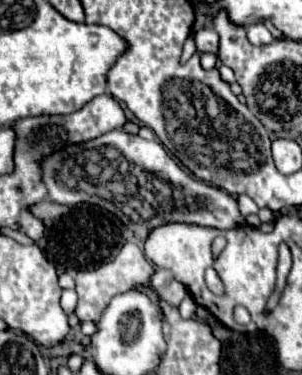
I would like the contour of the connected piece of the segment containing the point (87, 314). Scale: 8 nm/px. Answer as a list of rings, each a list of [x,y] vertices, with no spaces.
[[[126,243],[117,253],[106,263],[102,263],[100,267],[94,269],[80,269],[76,275],[76,293],[78,293],[78,307],[76,307],[76,317],[80,319],[80,323],[92,321],[98,323],[100,315],[104,313],[108,301],[118,295],[124,293],[128,289],[132,289],[132,275],[136,275],[136,283],[144,283],[150,285],[150,277],[152,277],[152,265],[144,259],[142,249],[136,243]]]

